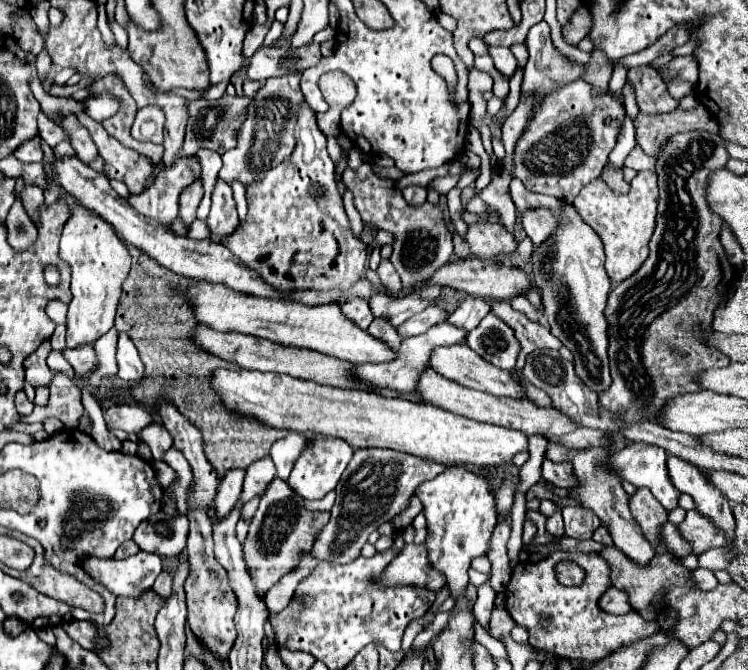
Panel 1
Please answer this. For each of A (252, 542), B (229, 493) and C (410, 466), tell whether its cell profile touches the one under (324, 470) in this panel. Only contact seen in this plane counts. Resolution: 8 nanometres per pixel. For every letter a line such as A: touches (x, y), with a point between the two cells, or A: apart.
A: touches (294, 491)
B: apart
C: touches (344, 469)

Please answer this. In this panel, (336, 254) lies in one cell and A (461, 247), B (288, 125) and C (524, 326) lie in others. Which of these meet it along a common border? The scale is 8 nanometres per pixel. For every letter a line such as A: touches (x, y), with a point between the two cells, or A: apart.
A: apart
B: touches (290, 152)
C: apart

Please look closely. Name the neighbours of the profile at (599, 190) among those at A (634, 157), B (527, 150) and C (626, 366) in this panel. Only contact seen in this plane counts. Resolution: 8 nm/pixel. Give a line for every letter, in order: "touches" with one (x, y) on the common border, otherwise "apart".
A: touches (645, 170)
B: touches (583, 187)
C: touches (650, 236)

